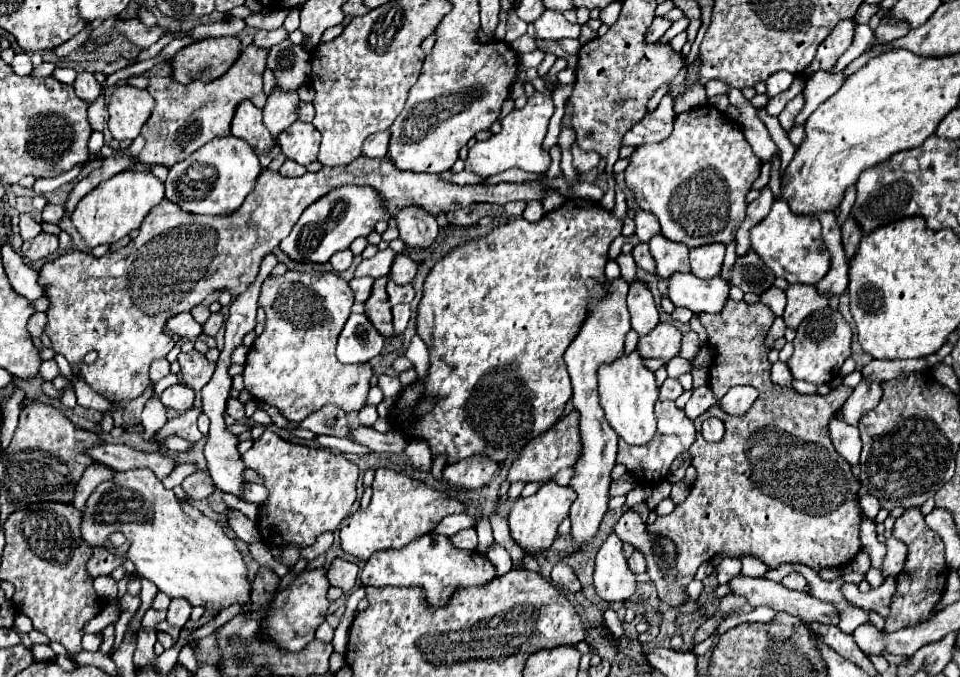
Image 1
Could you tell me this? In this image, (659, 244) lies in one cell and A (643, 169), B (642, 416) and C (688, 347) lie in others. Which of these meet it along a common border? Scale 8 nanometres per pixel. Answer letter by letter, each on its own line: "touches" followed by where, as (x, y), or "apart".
A: touches (675, 241)
B: apart
C: apart

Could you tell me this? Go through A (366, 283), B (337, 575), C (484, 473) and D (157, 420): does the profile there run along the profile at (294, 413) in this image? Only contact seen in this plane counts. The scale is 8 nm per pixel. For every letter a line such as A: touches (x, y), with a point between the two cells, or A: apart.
A: touches (352, 291)
B: apart
C: apart
D: apart

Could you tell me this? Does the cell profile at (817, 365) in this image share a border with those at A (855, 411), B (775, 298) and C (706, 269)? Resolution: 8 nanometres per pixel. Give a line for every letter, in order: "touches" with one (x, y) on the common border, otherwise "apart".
A: apart
B: apart
C: apart

